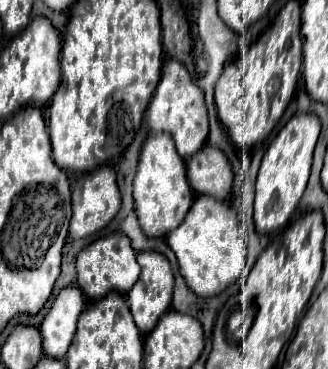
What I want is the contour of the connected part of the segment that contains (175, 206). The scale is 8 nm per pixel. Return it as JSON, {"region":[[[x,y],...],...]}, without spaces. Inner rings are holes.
{"region":[[[150,133],[144,141],[138,157],[138,169],[134,177],[134,211],[138,215],[140,227],[146,235],[152,237],[164,237],[170,229],[178,227],[188,213],[194,191],[186,179],[186,163],[176,155],[176,147],[172,143],[172,135],[162,133]]]}

